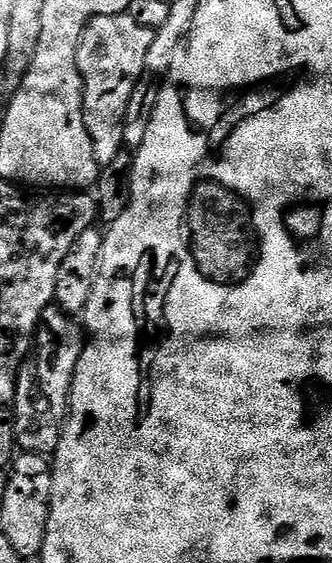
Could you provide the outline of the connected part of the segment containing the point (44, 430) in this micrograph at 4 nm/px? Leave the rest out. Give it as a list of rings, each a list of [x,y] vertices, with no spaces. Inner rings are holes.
[[[50,306],[42,310],[39,335],[34,340],[34,359],[30,366],[20,370],[20,377],[16,383],[16,448],[25,452],[39,452],[41,454],[55,453],[60,435],[64,433],[64,426],[68,422],[68,410],[72,398],[72,379],[78,366],[78,358],[84,352],[86,332],[79,323],[76,324],[69,313],[59,306]]]

